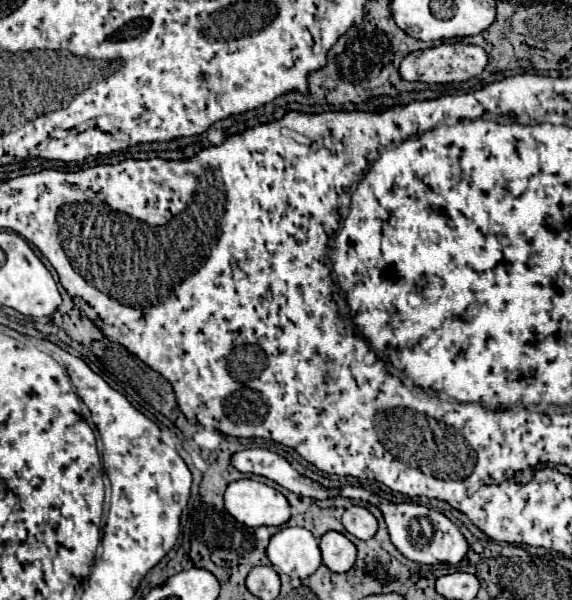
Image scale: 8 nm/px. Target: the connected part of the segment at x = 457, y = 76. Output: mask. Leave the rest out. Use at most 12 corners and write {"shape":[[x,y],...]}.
{"shape":[[442,43],[406,55],[404,81],[464,83],[484,71],[478,45]]}

